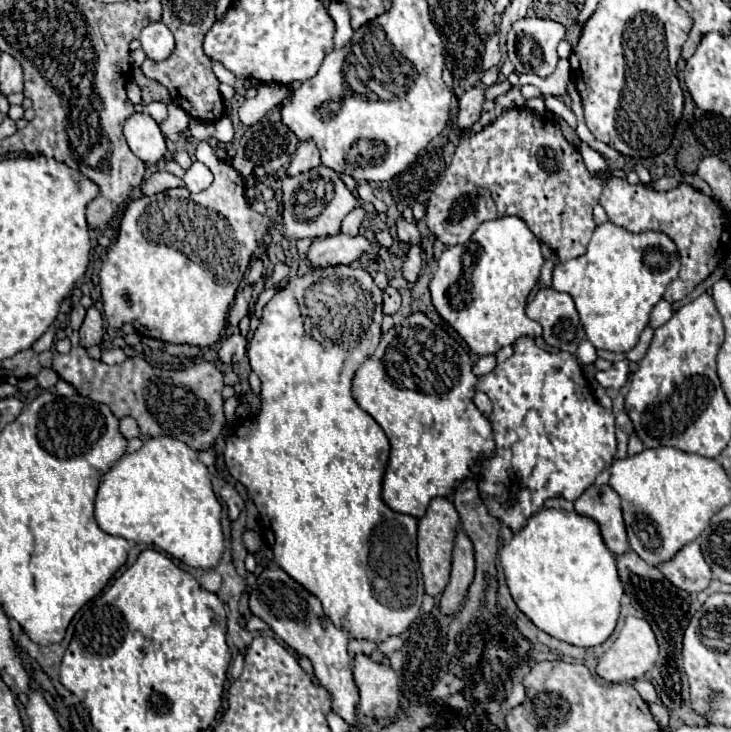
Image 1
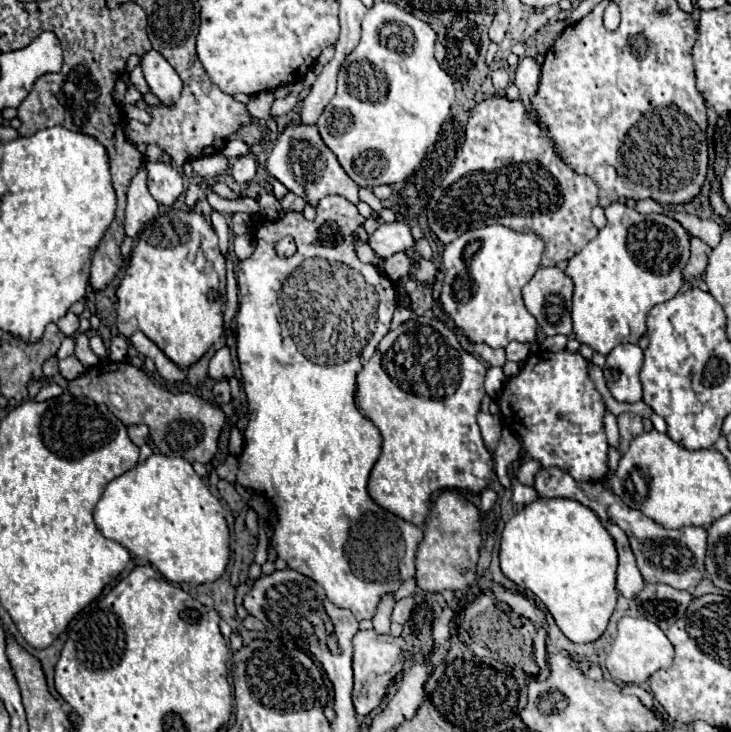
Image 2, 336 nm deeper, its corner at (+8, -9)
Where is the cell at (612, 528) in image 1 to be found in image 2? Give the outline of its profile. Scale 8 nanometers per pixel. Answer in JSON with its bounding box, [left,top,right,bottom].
[606,523,644,599]

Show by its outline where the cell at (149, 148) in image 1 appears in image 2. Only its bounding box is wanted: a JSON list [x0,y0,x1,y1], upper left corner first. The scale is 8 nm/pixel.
[144,161,184,205]

